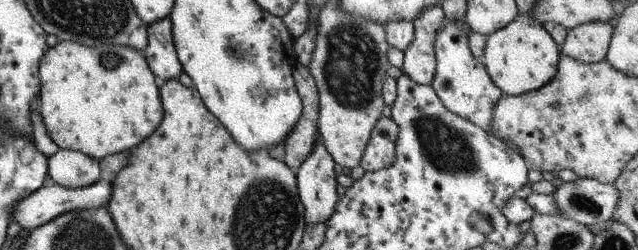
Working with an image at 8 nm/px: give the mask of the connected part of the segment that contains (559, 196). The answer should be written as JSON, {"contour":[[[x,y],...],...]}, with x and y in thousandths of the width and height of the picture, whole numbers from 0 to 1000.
{"contour":[[[903,712],[884,728],[864,776],[881,868],[925,904],[931,888],[951,888],[969,808],[962,736],[940,736],[928,712]]]}

